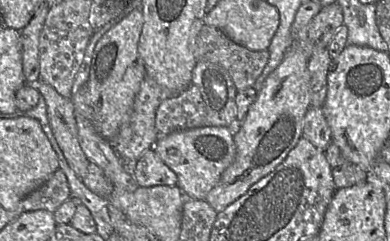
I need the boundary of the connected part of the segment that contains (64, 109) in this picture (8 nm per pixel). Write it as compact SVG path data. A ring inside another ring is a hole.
M41 80L28 84L35 87L45 100L52 135L69 167L81 178L91 162L79 143L76 111L71 97L61 96Z

